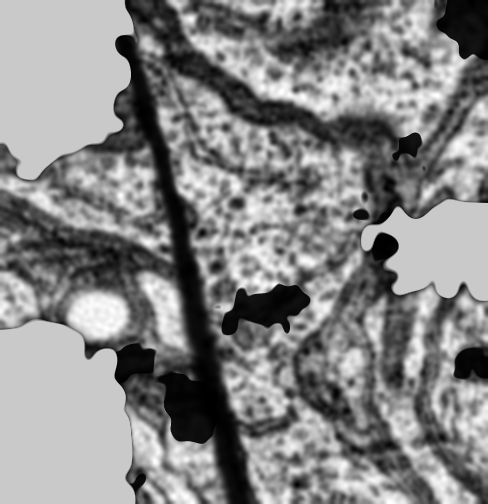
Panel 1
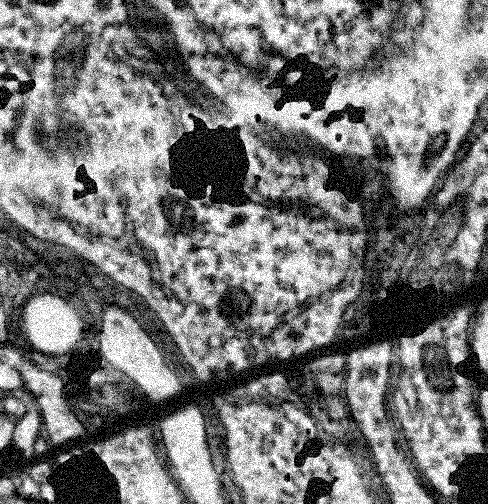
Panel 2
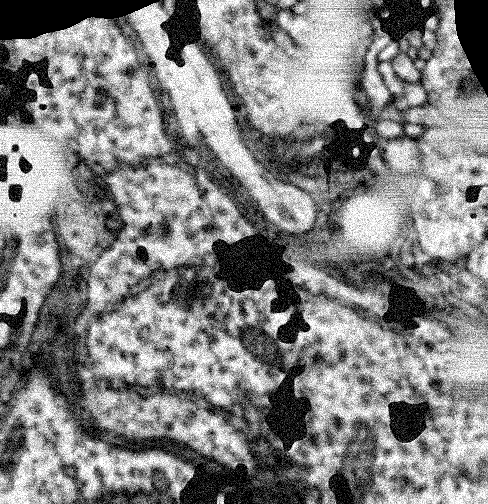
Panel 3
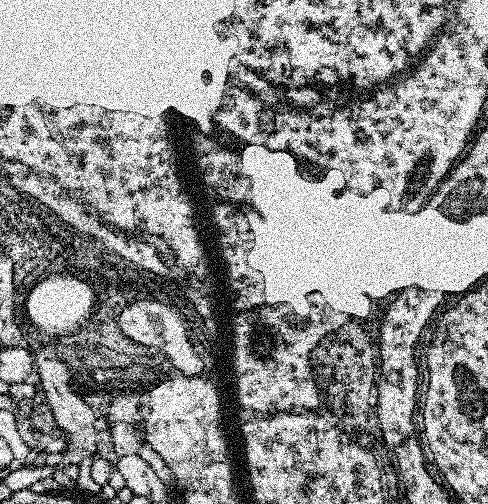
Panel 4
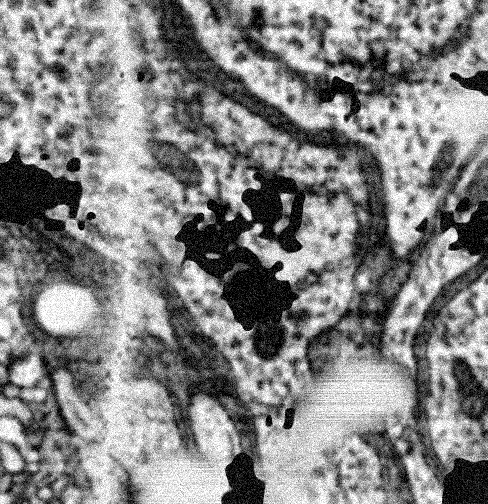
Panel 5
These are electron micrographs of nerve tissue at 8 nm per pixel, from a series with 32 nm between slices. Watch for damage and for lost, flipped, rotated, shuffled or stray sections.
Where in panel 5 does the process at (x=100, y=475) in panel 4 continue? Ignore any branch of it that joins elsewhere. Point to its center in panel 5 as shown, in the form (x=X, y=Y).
(x=71, y=498)

